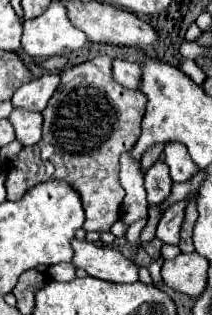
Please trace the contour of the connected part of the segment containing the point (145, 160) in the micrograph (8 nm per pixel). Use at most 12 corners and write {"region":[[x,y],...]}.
{"region":[[164,144],[150,147],[142,157],[142,172],[160,159]]}

